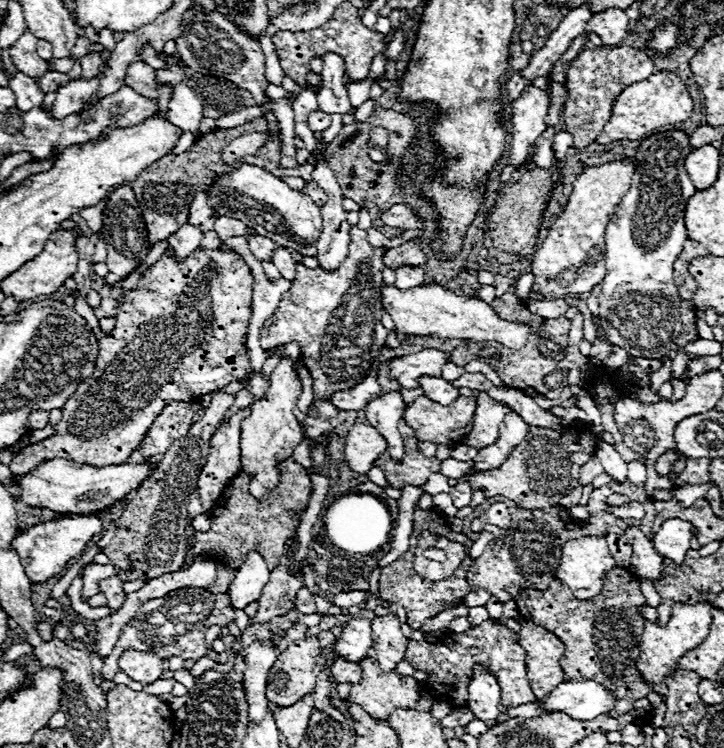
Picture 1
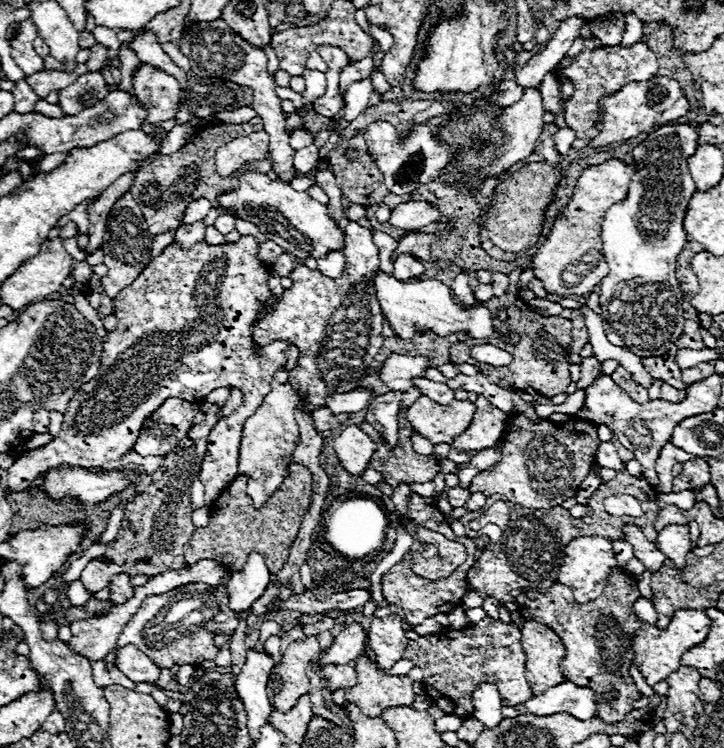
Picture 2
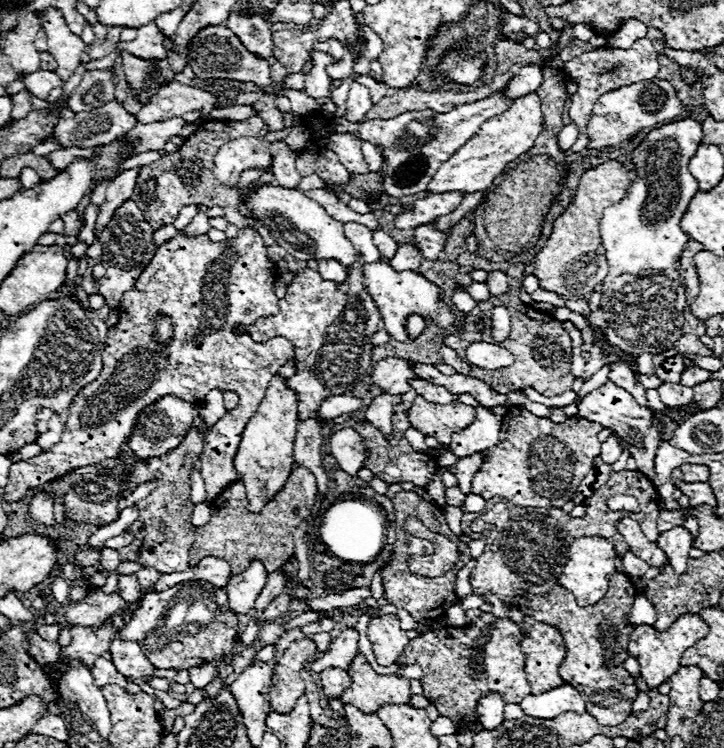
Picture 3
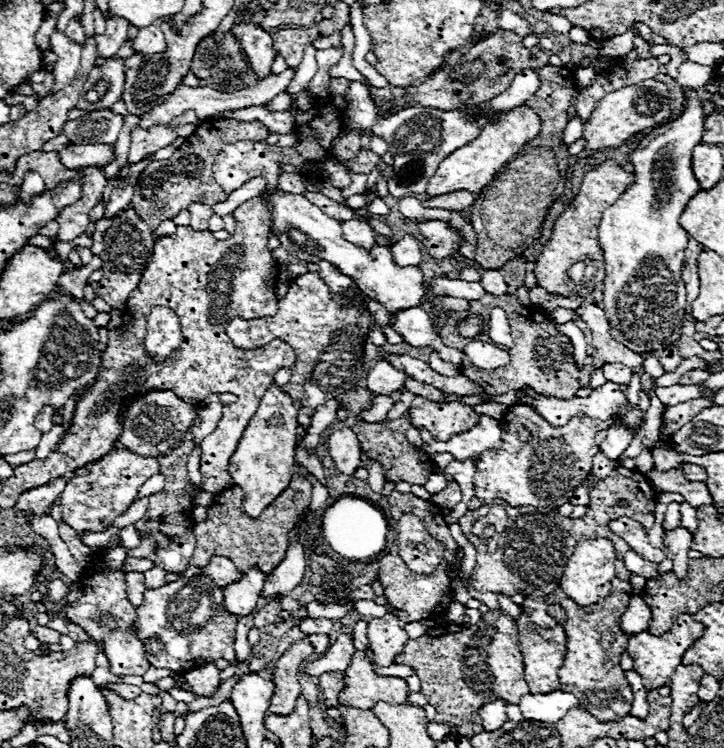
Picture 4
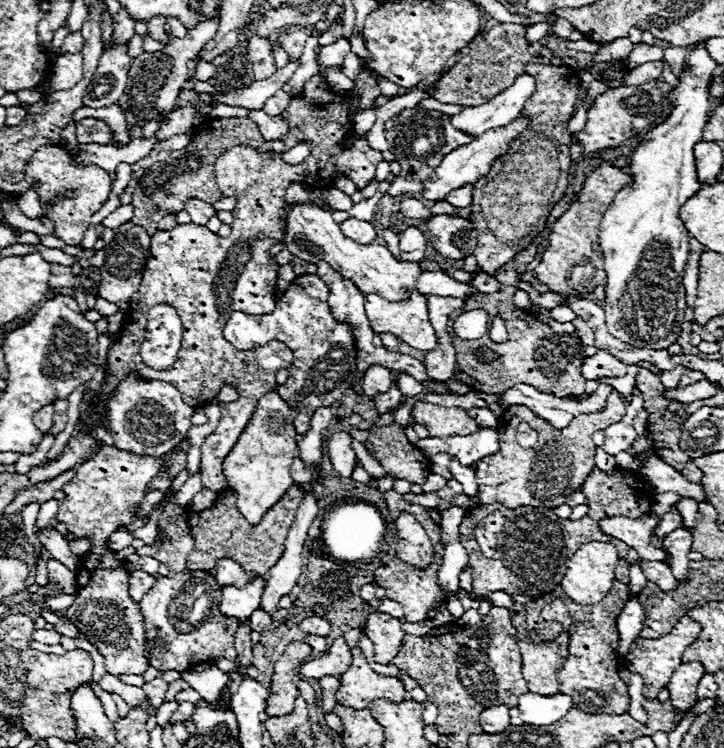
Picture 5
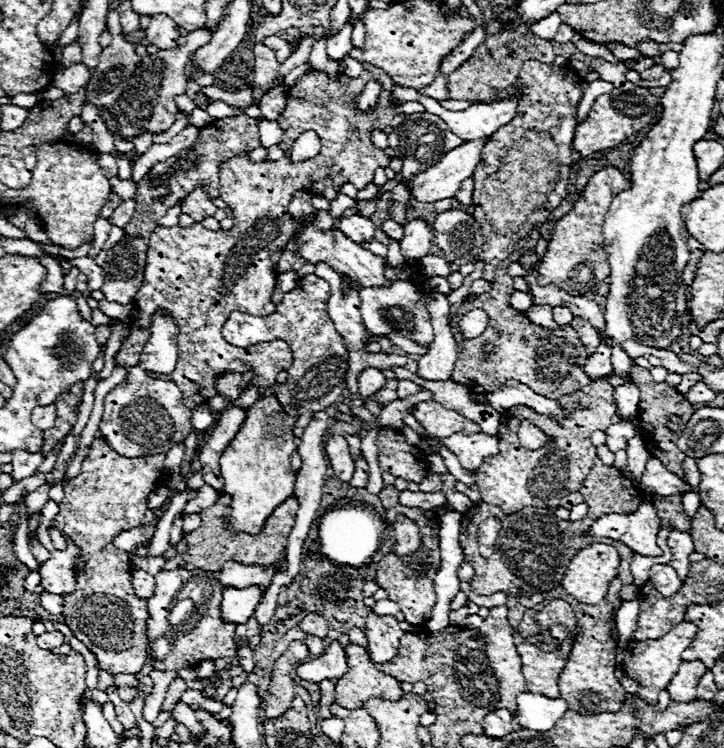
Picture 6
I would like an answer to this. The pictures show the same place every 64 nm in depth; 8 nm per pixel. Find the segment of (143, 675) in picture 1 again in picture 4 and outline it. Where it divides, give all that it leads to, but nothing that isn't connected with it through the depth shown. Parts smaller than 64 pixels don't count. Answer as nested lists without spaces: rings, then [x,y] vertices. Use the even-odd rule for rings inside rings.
[[[102,552],[94,558],[94,566],[84,570],[82,576],[82,598],[78,598],[74,604],[64,608],[64,616],[80,626],[92,640],[100,640],[104,646],[104,654],[108,658],[110,672],[116,676],[142,676],[150,664],[144,658],[144,642],[136,638],[134,634],[134,622],[136,622],[136,608],[126,598],[126,578],[122,570],[110,572],[106,568],[106,562],[102,560]]]

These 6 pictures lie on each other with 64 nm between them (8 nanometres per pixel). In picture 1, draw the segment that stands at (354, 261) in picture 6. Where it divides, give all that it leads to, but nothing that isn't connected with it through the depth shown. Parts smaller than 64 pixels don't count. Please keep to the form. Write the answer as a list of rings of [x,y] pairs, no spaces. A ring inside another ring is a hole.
[[[242,164],[232,174],[220,178],[208,192],[208,204],[218,216],[236,218],[288,250],[300,252],[302,256],[318,256],[316,242],[322,234],[322,208],[310,196],[292,190],[280,178],[258,166]],[[380,284],[380,296],[382,306],[388,310],[396,332],[408,334],[408,336],[438,336],[438,338],[462,338],[462,340],[474,340],[474,342],[486,342],[496,340],[506,348],[522,348],[526,344],[526,336],[530,334],[528,326],[504,322],[498,318],[498,314],[480,298],[470,296],[458,296],[456,292],[440,286],[440,284],[422,284],[414,288],[400,290],[394,284]]]

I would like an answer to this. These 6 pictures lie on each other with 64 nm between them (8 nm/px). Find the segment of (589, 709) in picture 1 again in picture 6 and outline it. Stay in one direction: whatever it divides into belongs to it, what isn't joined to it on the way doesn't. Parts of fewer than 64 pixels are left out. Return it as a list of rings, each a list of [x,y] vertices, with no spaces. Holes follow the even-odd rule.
[[[520,692],[516,696],[516,704],[518,708],[514,714],[518,718],[518,724],[536,732],[546,732],[554,728],[554,724],[568,710],[568,704],[564,704],[564,700],[546,698],[542,694],[532,692]]]

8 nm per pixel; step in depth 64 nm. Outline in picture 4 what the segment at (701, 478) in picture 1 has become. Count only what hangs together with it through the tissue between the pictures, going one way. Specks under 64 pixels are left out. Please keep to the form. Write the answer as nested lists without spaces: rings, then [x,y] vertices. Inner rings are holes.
[[[684,464],[682,466],[682,472],[684,472],[684,476],[686,476],[686,480],[690,480],[690,482],[704,482],[706,480],[706,472],[704,472],[704,468],[700,468],[700,466],[696,466],[696,464]]]

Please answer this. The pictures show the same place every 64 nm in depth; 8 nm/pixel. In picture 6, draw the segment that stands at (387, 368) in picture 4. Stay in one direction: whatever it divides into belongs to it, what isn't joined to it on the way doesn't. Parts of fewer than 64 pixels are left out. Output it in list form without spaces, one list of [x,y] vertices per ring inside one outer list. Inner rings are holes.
[[[366,368],[360,372],[358,376],[358,388],[360,388],[360,396],[368,398],[372,394],[376,394],[380,388],[384,388],[386,378],[382,376],[382,372],[378,368]]]

